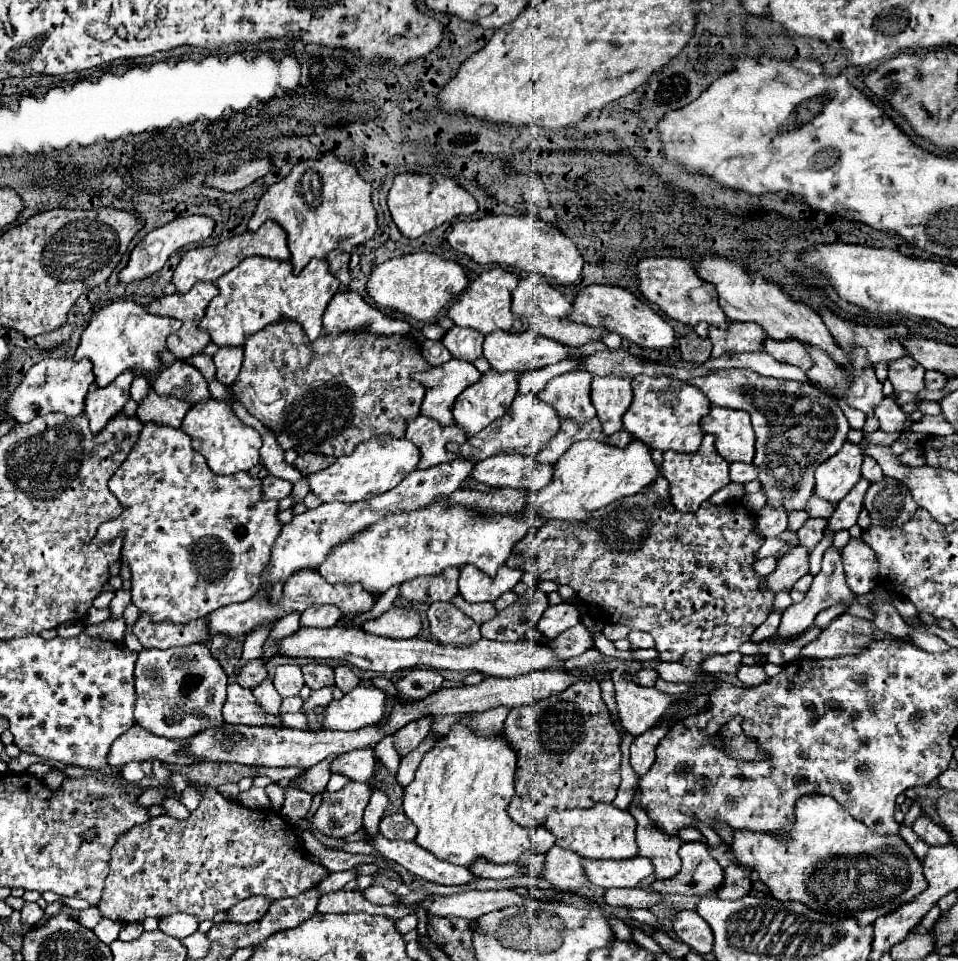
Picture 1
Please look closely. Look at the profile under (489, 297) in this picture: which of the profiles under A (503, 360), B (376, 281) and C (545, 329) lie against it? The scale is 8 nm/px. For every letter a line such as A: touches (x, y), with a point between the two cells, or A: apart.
A: touches (506, 331)
B: touches (465, 289)
C: touches (511, 306)

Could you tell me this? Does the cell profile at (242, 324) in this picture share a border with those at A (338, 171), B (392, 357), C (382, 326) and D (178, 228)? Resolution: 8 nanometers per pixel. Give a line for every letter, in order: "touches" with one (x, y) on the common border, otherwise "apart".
A: touches (305, 265)
B: touches (288, 320)
C: touches (326, 308)
D: apart

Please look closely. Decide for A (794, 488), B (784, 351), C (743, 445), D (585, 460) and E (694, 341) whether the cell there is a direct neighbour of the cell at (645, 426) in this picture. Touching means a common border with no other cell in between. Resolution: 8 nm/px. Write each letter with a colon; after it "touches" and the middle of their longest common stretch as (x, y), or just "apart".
A: touches (701, 392)
B: apart
C: touches (702, 418)
D: touches (643, 442)
E: apart

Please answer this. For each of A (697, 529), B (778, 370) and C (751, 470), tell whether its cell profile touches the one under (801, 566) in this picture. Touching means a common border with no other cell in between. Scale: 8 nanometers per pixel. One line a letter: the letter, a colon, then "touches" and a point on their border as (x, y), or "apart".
A: touches (769, 587)
B: apart
C: apart

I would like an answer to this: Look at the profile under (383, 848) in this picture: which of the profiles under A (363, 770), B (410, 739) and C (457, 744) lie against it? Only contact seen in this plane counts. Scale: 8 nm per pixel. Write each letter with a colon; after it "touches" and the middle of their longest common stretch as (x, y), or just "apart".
A: apart
B: apart
C: touches (438, 857)

